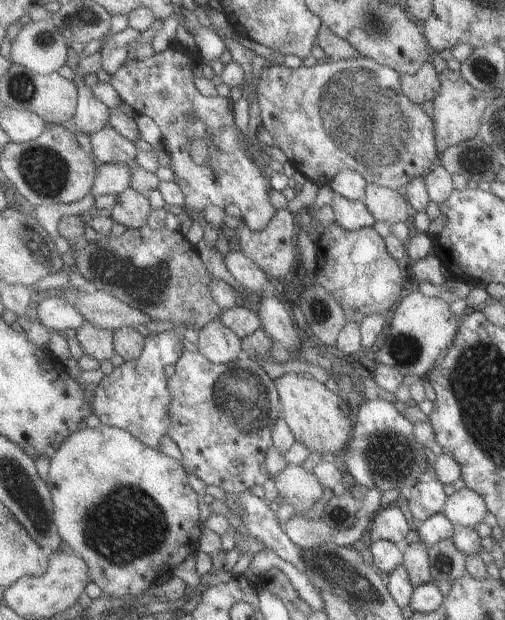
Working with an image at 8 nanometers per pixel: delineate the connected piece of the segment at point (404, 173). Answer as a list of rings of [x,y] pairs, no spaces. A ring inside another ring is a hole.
[[[363,55],[357,58],[337,59],[326,61],[325,63],[315,64],[315,66],[305,67],[300,65],[298,68],[291,68],[285,65],[267,64],[261,74],[259,74],[256,100],[259,104],[259,114],[261,115],[261,124],[265,130],[273,136],[274,144],[277,145],[287,160],[293,165],[296,173],[303,174],[307,179],[314,181],[319,187],[329,184],[330,180],[342,170],[351,169],[357,171],[365,177],[367,183],[375,183],[380,187],[389,187],[398,190],[405,186],[411,179],[424,176],[438,160],[440,152],[436,147],[436,138],[434,133],[434,122],[420,104],[412,103],[403,93],[400,85],[400,75],[396,70],[385,65],[380,65],[372,58]]]

